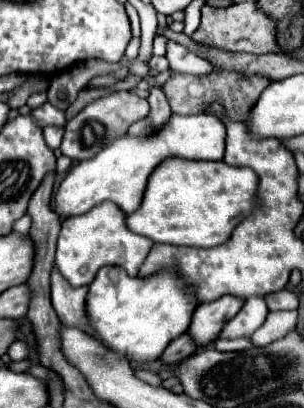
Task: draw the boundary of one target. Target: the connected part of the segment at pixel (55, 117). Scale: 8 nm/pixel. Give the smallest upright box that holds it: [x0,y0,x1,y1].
[31,102,65,128]

